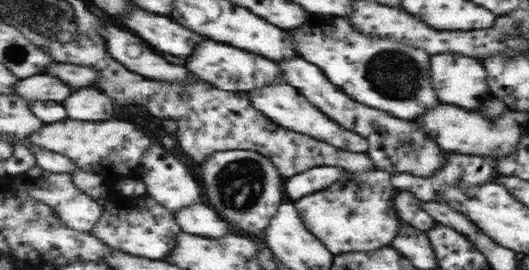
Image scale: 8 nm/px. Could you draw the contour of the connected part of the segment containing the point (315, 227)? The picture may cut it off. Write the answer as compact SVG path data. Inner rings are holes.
M344 182L332 185L330 189L324 189L320 193L314 193L312 197L304 197L300 201L296 201L296 207L302 213L304 224L308 230L320 239L333 254L347 254L352 251L371 252L382 247L391 246L396 237L399 236L401 221L398 215L394 213L376 213L374 215L360 215L352 209L348 209L346 205L340 203L336 193L342 193L344 189L348 189Z

